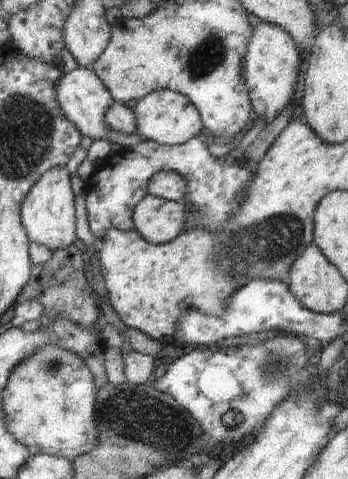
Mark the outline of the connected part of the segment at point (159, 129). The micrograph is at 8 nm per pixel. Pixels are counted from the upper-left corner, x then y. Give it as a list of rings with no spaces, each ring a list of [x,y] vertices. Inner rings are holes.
[[[158,90],[141,99],[133,108],[138,132],[148,140],[156,141],[162,145],[182,145],[200,135],[205,127],[203,118],[196,105],[186,97],[172,90]]]

